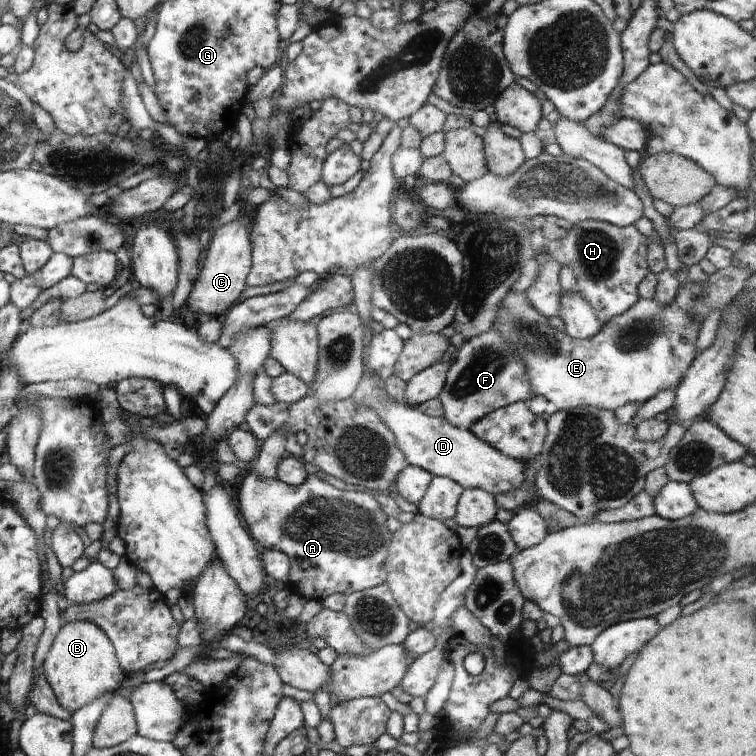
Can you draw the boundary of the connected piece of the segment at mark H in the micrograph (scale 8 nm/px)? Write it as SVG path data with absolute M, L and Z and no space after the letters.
M595 219L574 222L562 240L550 240L544 244L560 266L570 267L576 278L574 289L584 296L601 324L608 324L630 309L639 299L637 291L642 279L651 271L647 261L649 238L631 225L620 228Z

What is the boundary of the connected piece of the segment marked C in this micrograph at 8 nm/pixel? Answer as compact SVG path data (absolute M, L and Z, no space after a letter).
M246 214L238 216L223 226L218 226L215 234L209 237L208 252L204 260L204 268L193 285L192 293L189 295L186 311L196 314L207 314L224 318L238 296L247 287L246 278L252 265L252 250L250 241L249 221Z

